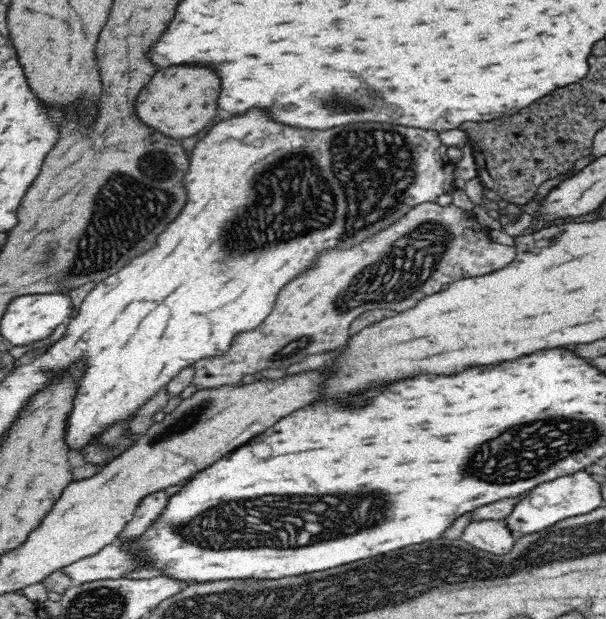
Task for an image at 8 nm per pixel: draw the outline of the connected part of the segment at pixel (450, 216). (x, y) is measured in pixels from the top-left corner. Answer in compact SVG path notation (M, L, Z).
M422 202L401 220L357 246L347 250L321 250L309 270L281 288L277 302L257 330L237 334L223 354L203 357L194 364L192 382L199 390L240 385L245 375L253 375L263 368L289 366L291 350L311 354L343 346L349 340L351 322L365 310L387 308L403 312L433 294L431 282L435 280L452 283L483 276L505 268L515 257L514 245L490 241L486 227L477 223L472 211L453 203L441 206Z

